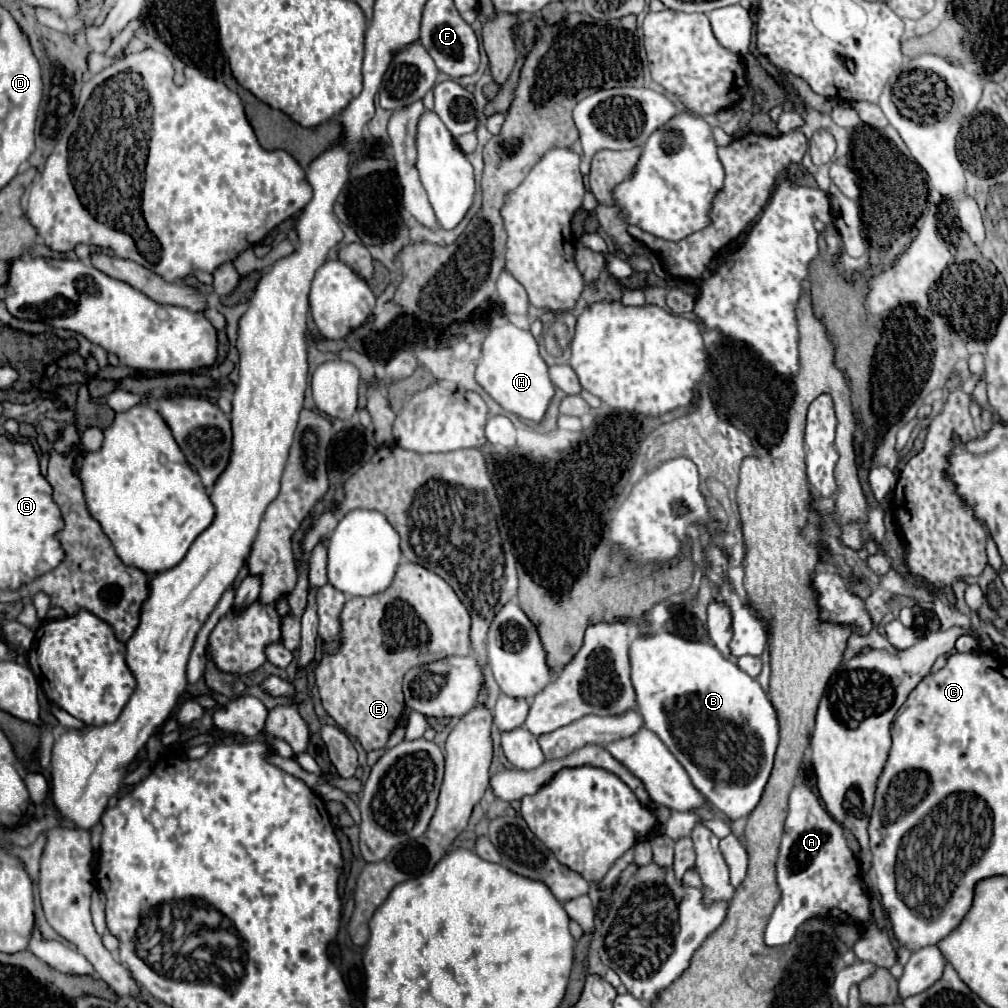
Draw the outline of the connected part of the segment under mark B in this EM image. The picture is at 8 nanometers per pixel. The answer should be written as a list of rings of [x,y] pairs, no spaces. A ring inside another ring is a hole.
[[[669,632],[637,636],[631,644],[629,658],[631,680],[637,692],[637,712],[643,716],[645,726],[661,738],[687,770],[693,786],[715,810],[729,820],[747,818],[763,796],[777,750],[777,714],[759,682],[739,670],[733,660],[723,658],[715,646],[689,642]]]

